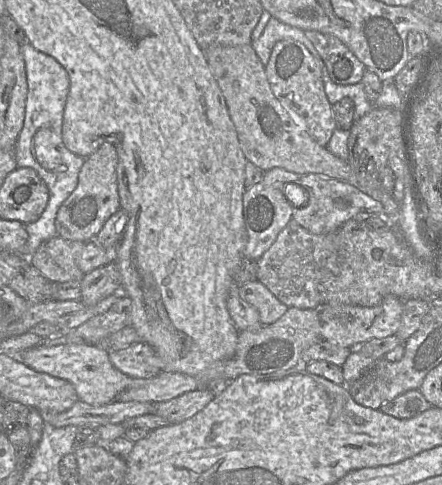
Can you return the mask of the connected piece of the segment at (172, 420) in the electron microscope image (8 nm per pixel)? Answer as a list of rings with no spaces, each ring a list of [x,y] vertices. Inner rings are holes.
[[[202,387],[169,401],[154,404],[151,413],[165,418],[170,424],[178,424],[203,410],[215,396],[212,388]]]

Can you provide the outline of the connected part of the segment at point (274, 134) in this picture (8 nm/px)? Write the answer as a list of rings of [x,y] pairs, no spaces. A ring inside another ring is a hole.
[[[251,44],[241,46],[212,45],[204,50],[209,67],[225,98],[229,116],[236,128],[240,147],[248,161],[262,171],[280,167],[287,171],[306,175],[321,174],[330,178],[347,181],[361,191],[380,201],[384,217],[395,221],[400,214],[400,203],[391,193],[380,187],[361,185],[348,161],[333,155],[326,147],[320,146],[291,117],[289,111],[273,94],[268,82],[265,66]]]

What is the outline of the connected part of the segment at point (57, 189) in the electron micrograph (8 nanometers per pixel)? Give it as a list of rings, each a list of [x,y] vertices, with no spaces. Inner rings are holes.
[[[29,42],[21,43],[21,53],[27,79],[27,98],[23,127],[15,144],[17,167],[30,167],[45,181],[50,197],[41,217],[25,225],[28,232],[26,256],[29,260],[38,247],[58,235],[56,216],[62,203],[75,190],[85,158],[72,153],[63,143],[64,109],[70,89],[70,79],[64,67],[53,57],[37,51]]]

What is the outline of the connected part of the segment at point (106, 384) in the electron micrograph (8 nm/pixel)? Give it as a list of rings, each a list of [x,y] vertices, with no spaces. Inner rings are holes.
[[[64,344],[57,346],[37,345],[21,352],[18,359],[29,368],[70,382],[80,401],[93,406],[113,402],[116,396],[132,381],[110,361],[109,350],[101,345]]]

